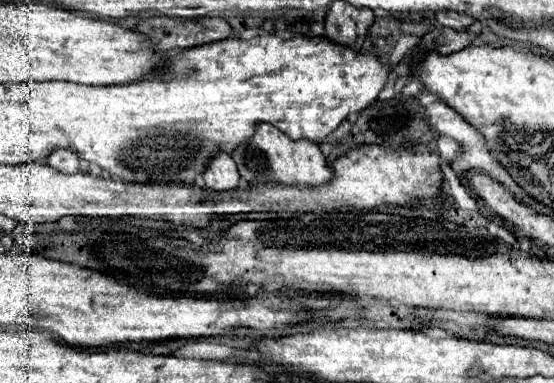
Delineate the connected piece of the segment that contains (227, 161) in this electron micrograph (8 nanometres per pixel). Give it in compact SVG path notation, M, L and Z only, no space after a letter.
M220 153L220 157L212 159L212 165L204 173L206 187L222 193L222 191L234 191L240 187L240 175L236 169L236 163L230 155Z

